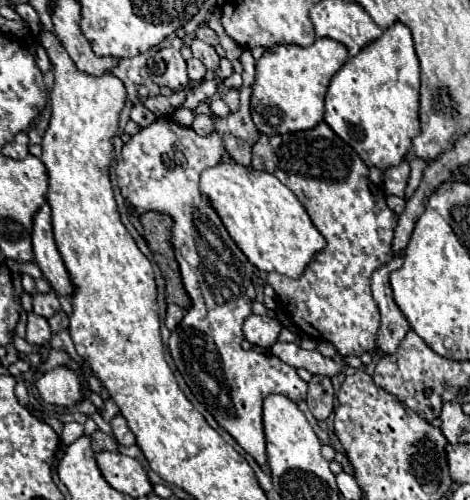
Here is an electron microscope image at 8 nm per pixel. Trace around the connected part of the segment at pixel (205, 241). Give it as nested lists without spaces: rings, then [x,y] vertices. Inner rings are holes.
[[[162,117],[152,125],[140,129],[124,147],[116,163],[118,187],[126,201],[134,205],[134,215],[140,217],[146,211],[156,210],[168,213],[174,219],[172,229],[172,245],[174,255],[180,265],[180,275],[184,289],[190,297],[190,309],[186,317],[178,323],[178,327],[170,335],[170,353],[178,371],[182,373],[186,385],[192,389],[194,397],[212,413],[216,423],[228,431],[236,443],[254,457],[256,463],[266,465],[266,437],[262,429],[262,399],[270,393],[282,393],[290,397],[294,403],[306,397],[308,385],[298,377],[296,369],[286,365],[274,355],[264,355],[258,351],[242,349],[242,323],[252,313],[250,305],[254,301],[254,285],[252,285],[252,265],[242,255],[232,239],[222,239],[224,225],[218,221],[216,211],[206,203],[206,199],[198,191],[200,173],[208,167],[214,167],[222,159],[222,139],[216,131],[202,137],[196,135],[188,127],[180,127],[174,119]]]

